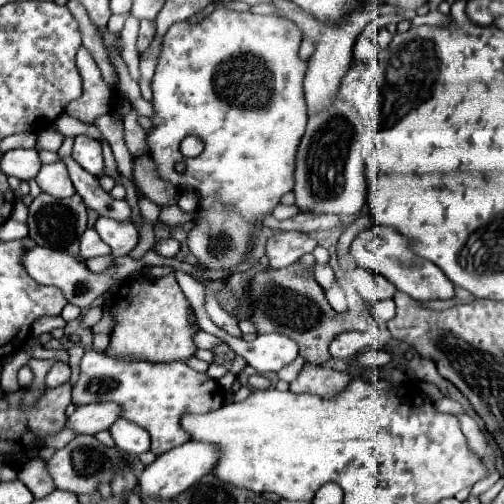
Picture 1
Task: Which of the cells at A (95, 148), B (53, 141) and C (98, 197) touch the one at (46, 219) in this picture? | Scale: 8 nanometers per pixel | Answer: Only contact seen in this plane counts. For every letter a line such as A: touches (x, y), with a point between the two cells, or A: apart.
A: apart
B: apart
C: touches (82, 199)

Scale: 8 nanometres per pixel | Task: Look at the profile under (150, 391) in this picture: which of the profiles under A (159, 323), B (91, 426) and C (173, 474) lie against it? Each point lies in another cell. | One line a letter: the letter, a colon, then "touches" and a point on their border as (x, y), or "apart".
A: touches (154, 362)
B: touches (105, 401)
C: touches (173, 447)

